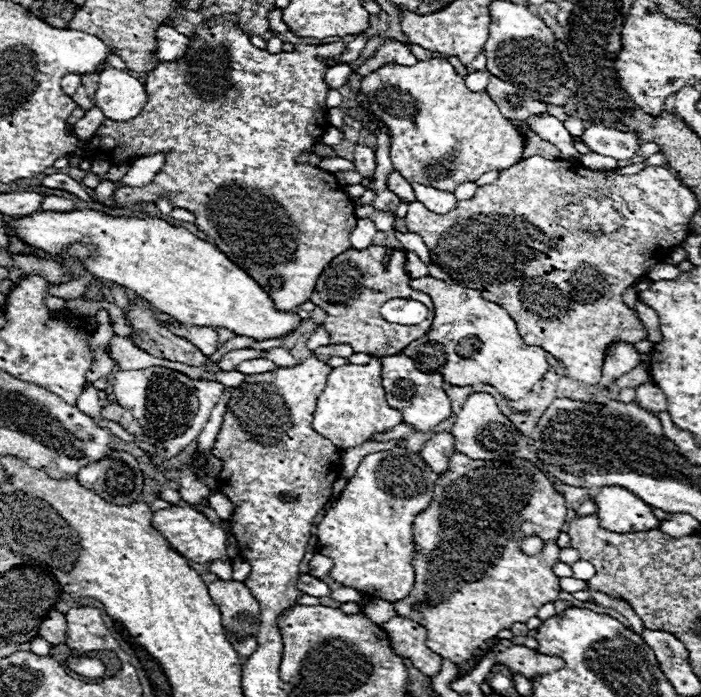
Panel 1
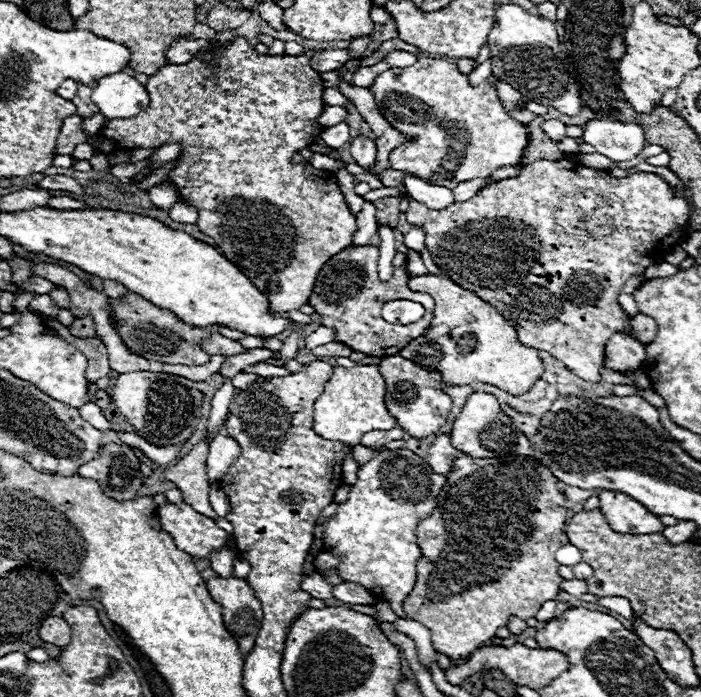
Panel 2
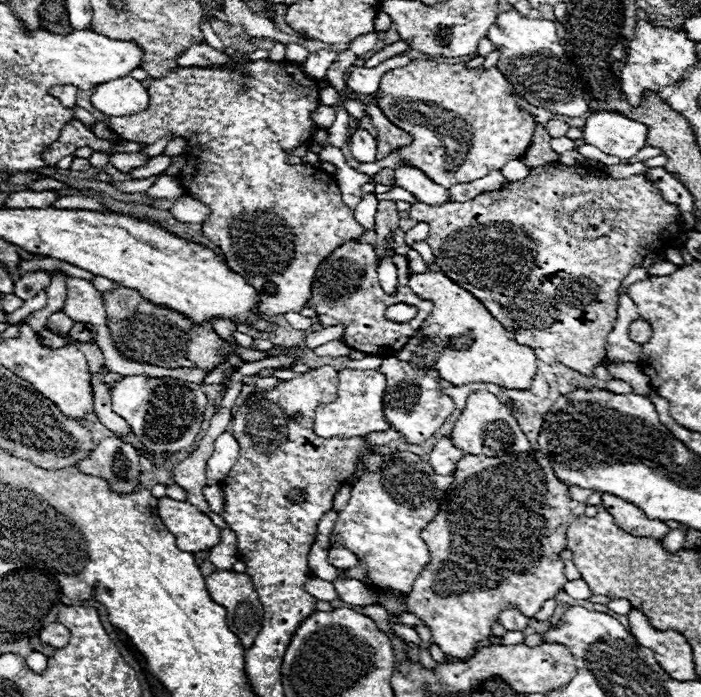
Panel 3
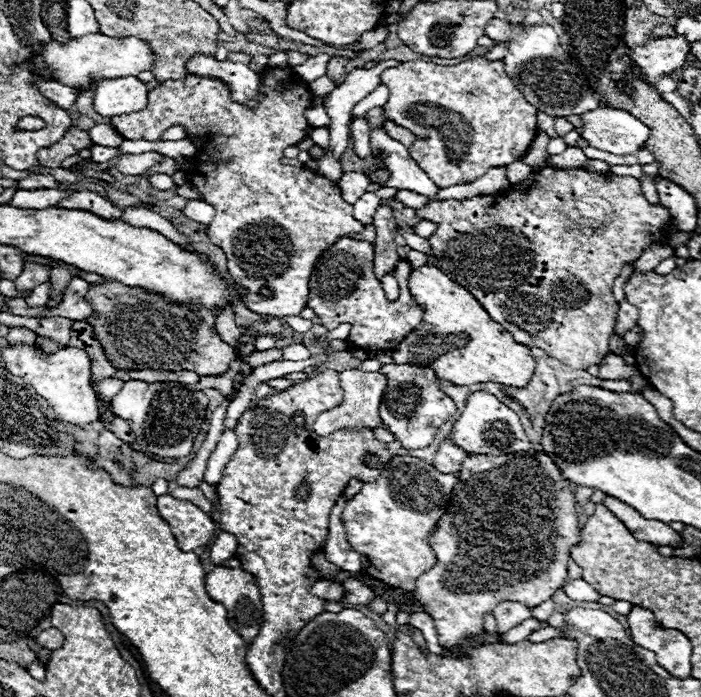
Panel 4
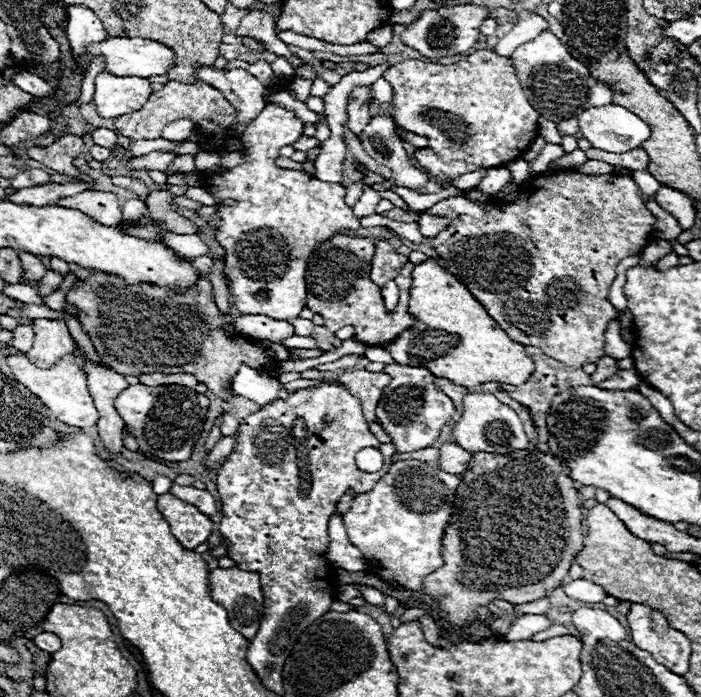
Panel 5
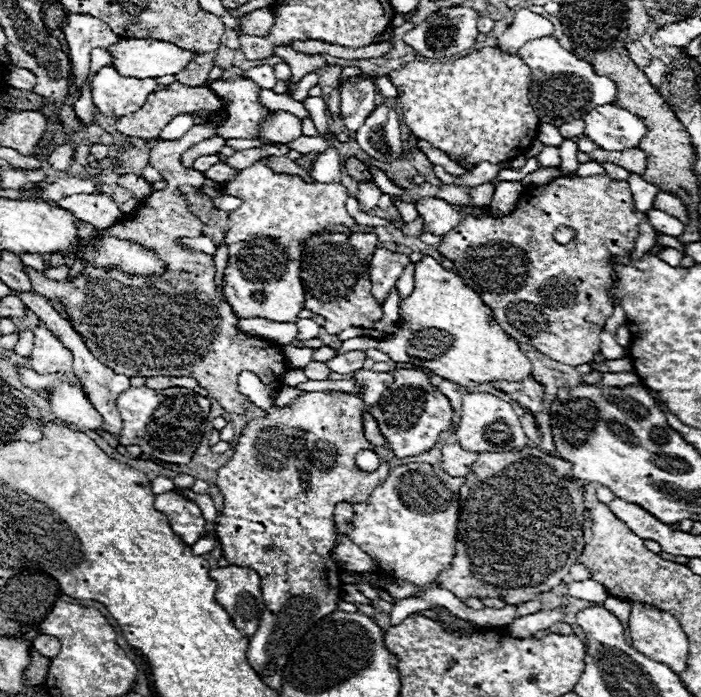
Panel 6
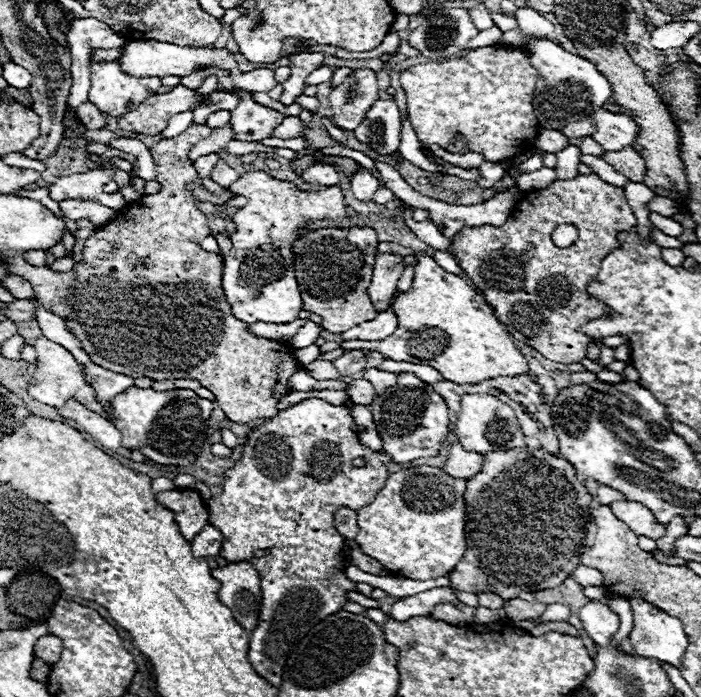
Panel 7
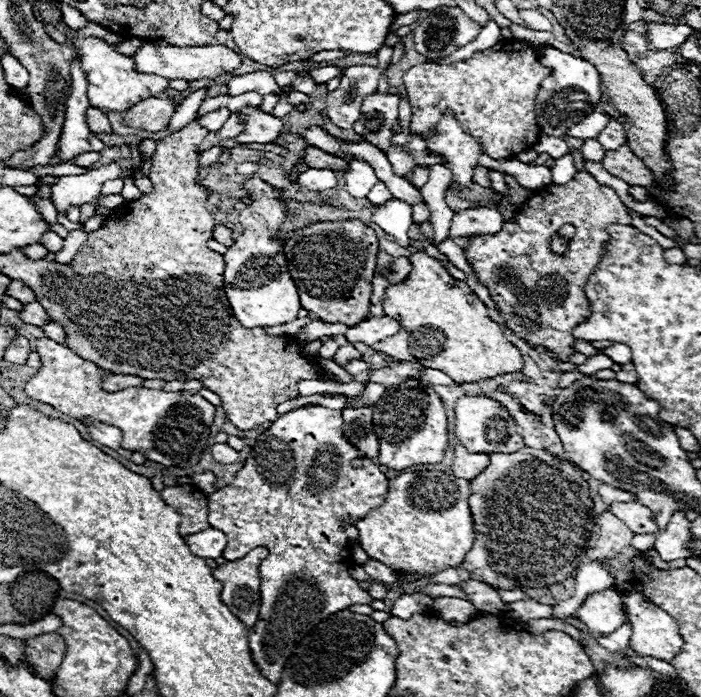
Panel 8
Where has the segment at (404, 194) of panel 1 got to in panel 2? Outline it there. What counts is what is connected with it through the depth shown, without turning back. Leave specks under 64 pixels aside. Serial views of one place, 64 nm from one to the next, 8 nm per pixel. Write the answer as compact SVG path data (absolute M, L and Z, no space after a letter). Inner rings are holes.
M386 168L384 172L378 174L378 180L380 180L384 186L398 186L398 188L404 188L404 186L402 186L402 172L400 172L400 170Z

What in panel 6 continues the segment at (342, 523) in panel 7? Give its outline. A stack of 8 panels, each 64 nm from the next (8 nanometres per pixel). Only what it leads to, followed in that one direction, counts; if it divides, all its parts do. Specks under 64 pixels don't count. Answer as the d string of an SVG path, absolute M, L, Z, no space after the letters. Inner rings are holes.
M340 502L335 506L333 520L335 527L340 533L348 535L347 533L351 529L350 522L353 516L354 516L354 511L350 503Z

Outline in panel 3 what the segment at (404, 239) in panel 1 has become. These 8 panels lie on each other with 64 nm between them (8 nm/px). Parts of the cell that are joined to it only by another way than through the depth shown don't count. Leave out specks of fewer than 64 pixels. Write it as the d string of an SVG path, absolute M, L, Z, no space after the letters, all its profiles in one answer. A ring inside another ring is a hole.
M418 222L412 230L406 232L406 244L410 246L414 240L426 240L430 234L430 226L426 222Z

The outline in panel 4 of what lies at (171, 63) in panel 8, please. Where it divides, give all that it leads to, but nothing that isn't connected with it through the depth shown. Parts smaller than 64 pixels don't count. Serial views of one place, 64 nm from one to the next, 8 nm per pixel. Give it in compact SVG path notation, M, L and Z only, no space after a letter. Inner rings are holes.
M88 34L88 38L68 40L68 44L60 44L52 40L42 52L48 68L54 72L54 78L64 85L87 90L91 84L100 78L122 78L122 76L138 76L144 70L154 68L154 52L150 46L136 38L110 38L104 34Z

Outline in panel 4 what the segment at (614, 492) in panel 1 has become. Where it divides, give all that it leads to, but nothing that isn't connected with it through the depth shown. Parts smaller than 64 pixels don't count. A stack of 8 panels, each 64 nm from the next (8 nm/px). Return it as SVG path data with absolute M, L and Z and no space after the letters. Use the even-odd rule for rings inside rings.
M608 496L604 500L604 506L608 506L608 510L612 510L612 514L616 514L616 518L620 518L620 522L624 522L624 526L640 540L646 540L656 546L672 546L672 548L680 548L684 544L680 532L672 530L668 524L660 520L646 520L644 516L640 516L638 510L620 502L618 498Z

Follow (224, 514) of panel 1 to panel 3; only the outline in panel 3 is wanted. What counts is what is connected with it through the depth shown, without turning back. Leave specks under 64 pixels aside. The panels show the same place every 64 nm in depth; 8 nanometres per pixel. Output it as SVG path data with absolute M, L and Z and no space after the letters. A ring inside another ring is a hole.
M206 486L206 488L204 488L204 498L206 498L206 502L208 502L208 506L210 506L212 512L216 512L216 514L222 512L224 494L222 494L220 486Z

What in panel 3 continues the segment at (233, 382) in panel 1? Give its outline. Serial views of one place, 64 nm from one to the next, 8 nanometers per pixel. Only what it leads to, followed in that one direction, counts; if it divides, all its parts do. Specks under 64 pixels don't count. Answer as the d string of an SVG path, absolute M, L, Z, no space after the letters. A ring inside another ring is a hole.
M246 376L244 380L242 380L242 384L256 384L258 388L262 388L262 390L270 390L270 388L274 388L276 384L280 384L282 380L280 378L274 378L274 376L270 376L270 378L252 378L252 376Z

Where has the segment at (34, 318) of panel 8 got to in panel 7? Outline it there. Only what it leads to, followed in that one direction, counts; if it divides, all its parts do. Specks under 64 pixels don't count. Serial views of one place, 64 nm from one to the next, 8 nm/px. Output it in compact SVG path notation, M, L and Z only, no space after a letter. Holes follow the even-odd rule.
M16 300L12 304L6 306L6 316L10 320L20 320L20 322L28 322L36 318L36 306L32 302L24 302L24 300Z

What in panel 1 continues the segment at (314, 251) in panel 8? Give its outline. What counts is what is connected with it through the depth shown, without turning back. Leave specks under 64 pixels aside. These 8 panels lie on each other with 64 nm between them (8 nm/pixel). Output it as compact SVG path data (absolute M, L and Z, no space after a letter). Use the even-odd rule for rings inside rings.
M368 246L368 250L346 250L338 254L320 274L314 292L324 294L324 296L310 296L310 302L320 306L328 318L324 320L324 328L330 332L330 342L332 344L348 344L352 346L354 352L364 352L372 356L388 356L388 354L398 354L402 352L412 340L422 338L432 324L434 316L434 304L428 294L412 290L408 286L410 276L406 274L406 254L400 250L392 252L390 258L390 272L384 270L382 266L382 256L386 248L384 246ZM392 298L410 298L418 300L428 308L428 318L420 324L414 326L400 326L400 324L390 324L380 316L380 306L386 300Z

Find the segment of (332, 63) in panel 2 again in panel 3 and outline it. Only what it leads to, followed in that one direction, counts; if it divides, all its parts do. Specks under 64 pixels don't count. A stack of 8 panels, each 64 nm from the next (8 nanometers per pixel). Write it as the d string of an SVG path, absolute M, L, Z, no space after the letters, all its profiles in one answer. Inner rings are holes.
M320 50L308 56L308 60L302 64L302 70L306 72L306 76L314 78L314 80L322 80L326 76L326 70L330 68L330 64L336 60L336 52L330 50Z

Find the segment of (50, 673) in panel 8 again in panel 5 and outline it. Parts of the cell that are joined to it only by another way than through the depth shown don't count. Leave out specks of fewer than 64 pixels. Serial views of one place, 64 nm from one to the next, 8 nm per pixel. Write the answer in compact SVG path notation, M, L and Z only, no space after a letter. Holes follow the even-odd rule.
M48 632L38 634L38 636L34 638L34 644L36 644L40 650L48 652L48 654L54 654L56 650L60 650L60 638L58 638L56 634L48 634Z

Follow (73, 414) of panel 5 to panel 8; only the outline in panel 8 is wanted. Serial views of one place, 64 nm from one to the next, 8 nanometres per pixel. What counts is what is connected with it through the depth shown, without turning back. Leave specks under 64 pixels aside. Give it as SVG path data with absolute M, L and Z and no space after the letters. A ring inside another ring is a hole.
M100 424L98 428L96 428L96 426L88 426L88 432L92 434L94 440L102 442L104 446L108 446L108 448L112 448L112 450L116 450L116 448L120 446L122 434L120 434L120 430L116 430L114 426L104 426L104 424Z

